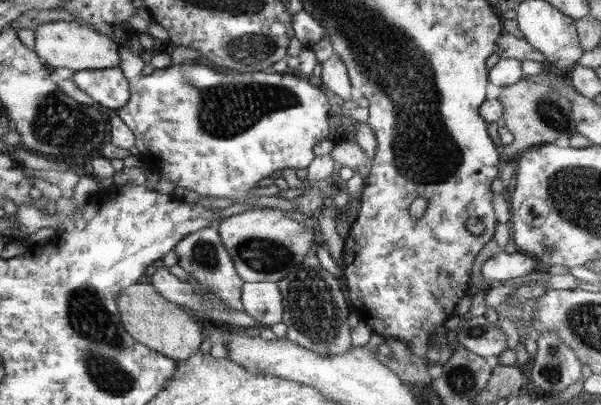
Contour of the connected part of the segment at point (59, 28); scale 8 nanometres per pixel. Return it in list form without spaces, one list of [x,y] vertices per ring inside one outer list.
[[[46,22],[40,24],[34,33],[36,35],[36,54],[44,59],[44,62],[53,69],[68,68],[74,72],[80,70],[108,70],[108,68],[120,68],[120,56],[116,41],[108,35],[90,30],[88,26],[81,26],[74,22]]]

